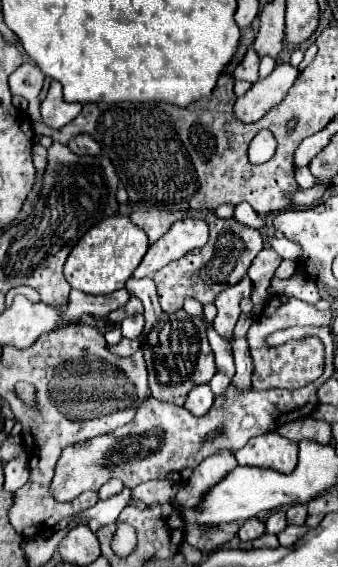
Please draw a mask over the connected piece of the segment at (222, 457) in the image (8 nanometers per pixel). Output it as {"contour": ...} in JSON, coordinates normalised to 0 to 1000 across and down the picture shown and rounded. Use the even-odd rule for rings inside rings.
{"contour":[[[675,794],[633,797],[627,804],[615,804],[609,811],[598,811],[574,825],[562,847],[544,857],[533,857],[533,864],[521,871],[521,892],[544,899],[556,892],[586,889],[592,875],[627,854],[639,854],[639,847],[657,847],[663,836],[680,832],[680,825],[698,825],[698,822],[704,822],[704,815],[698,815],[698,808],[692,808],[686,797],[675,797]]]}

